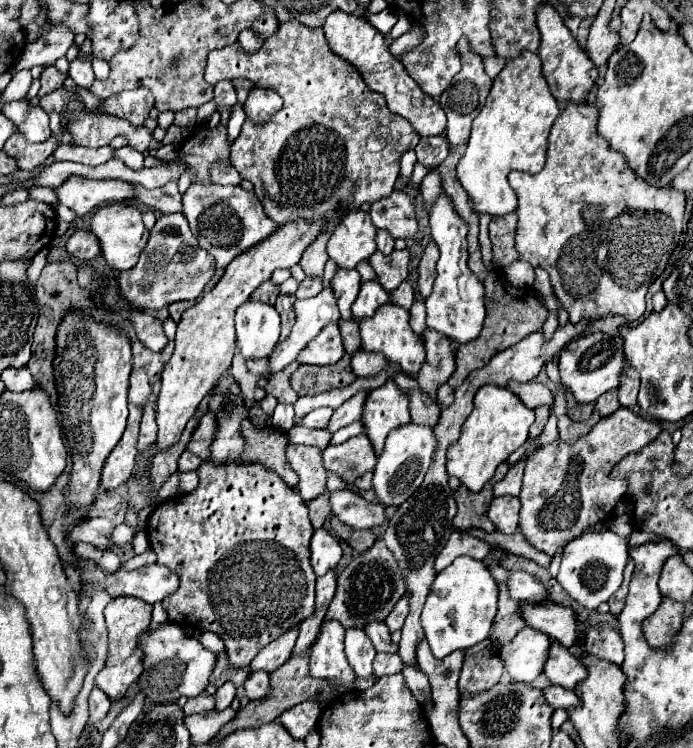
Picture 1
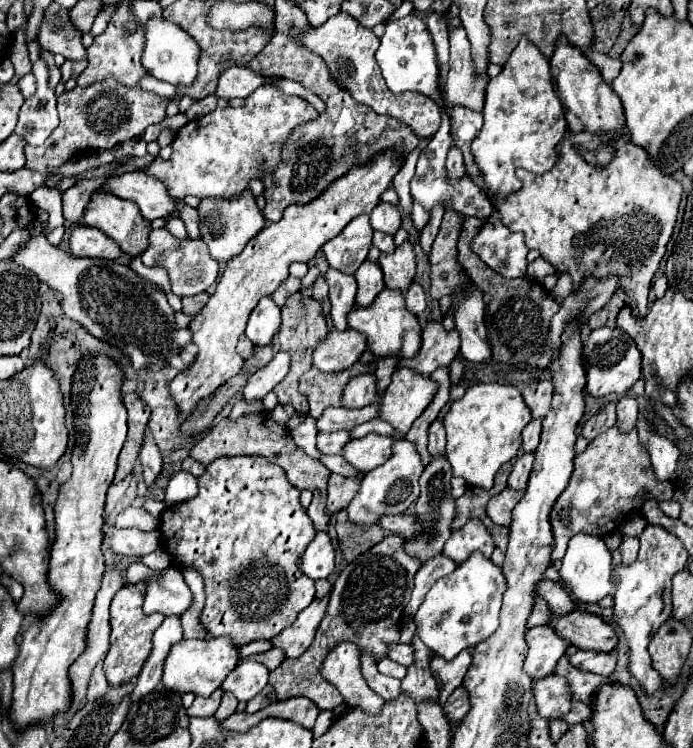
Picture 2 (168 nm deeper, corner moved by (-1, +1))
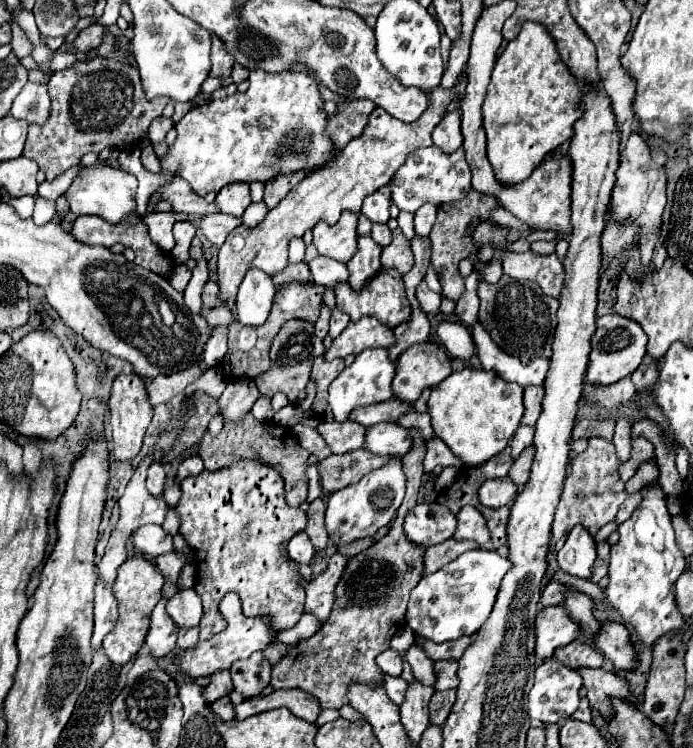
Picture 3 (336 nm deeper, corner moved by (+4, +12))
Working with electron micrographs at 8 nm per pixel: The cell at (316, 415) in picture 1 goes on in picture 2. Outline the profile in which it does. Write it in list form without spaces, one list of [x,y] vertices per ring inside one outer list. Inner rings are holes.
[[[369,405],[363,409],[343,409],[343,407],[329,407],[321,419],[317,419],[319,431],[341,431],[339,427],[357,427],[365,421],[379,417],[379,405]]]

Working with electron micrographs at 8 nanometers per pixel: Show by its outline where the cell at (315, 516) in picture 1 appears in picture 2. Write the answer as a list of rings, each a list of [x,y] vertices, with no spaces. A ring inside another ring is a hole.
[[[359,473],[355,477],[341,477],[341,475],[331,475],[329,485],[327,485],[327,513],[333,515],[349,505],[349,499],[355,497],[361,479],[365,473]]]

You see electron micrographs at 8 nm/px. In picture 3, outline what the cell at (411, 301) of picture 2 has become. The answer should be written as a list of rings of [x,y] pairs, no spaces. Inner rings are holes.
[[[422,280],[422,282],[418,284],[418,288],[416,288],[416,300],[418,300],[420,308],[422,308],[426,314],[436,314],[436,312],[440,310],[440,300],[442,300],[442,296],[436,294],[436,292],[432,292],[432,290],[428,290],[426,282]]]

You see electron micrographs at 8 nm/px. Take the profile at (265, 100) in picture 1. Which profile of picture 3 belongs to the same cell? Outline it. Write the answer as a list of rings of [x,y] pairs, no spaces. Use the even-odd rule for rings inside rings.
[[[260,68],[250,72],[250,88],[244,94],[234,94],[224,100],[210,100],[192,108],[174,128],[178,132],[176,142],[168,146],[168,152],[160,158],[162,172],[170,172],[188,180],[192,190],[200,196],[208,192],[220,192],[222,186],[234,182],[268,182],[280,172],[310,170],[322,166],[332,154],[332,142],[324,136],[326,112],[316,82],[300,72],[270,74]]]

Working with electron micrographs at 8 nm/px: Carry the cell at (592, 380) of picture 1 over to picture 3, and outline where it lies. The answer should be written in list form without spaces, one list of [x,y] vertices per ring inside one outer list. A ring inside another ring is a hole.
[[[606,314],[596,320],[596,332],[592,336],[592,352],[586,370],[586,382],[598,386],[610,386],[626,376],[630,376],[646,354],[646,334],[634,320],[622,318],[618,314]]]

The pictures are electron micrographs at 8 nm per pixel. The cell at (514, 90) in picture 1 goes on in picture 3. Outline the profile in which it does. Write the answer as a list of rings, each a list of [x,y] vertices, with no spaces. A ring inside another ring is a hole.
[[[524,22],[520,34],[508,42],[506,50],[498,56],[492,80],[488,84],[488,92],[484,98],[482,114],[484,114],[484,132],[486,132],[486,154],[494,168],[494,174],[502,184],[518,184],[524,182],[526,176],[534,170],[534,166],[540,164],[540,160],[572,136],[572,124],[582,116],[582,110],[578,108],[580,102],[580,88],[576,86],[576,80],[572,78],[568,66],[560,60],[552,38],[548,32],[544,32],[542,24]]]

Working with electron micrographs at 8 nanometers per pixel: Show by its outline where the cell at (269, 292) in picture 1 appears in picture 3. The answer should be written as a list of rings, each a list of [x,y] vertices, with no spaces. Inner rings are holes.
[[[298,262],[298,264],[288,264],[284,268],[284,272],[276,274],[272,278],[274,286],[280,288],[284,284],[290,284],[290,282],[310,282],[310,270],[308,270],[308,264],[306,262]]]

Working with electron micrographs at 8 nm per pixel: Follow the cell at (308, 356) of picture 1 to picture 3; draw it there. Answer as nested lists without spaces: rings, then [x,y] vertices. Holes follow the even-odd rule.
[[[360,318],[358,322],[350,322],[346,330],[332,340],[332,346],[324,352],[324,360],[336,360],[336,358],[346,358],[348,354],[360,354],[366,348],[388,348],[394,344],[394,334],[388,326],[384,326],[378,318]]]

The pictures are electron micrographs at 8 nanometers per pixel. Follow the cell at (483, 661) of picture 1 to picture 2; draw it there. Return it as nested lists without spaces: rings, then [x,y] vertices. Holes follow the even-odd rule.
[[[463,687],[455,689],[449,699],[445,701],[443,705],[443,711],[445,711],[445,717],[449,719],[449,723],[459,723],[465,713],[469,711],[469,697],[467,697],[467,691]]]

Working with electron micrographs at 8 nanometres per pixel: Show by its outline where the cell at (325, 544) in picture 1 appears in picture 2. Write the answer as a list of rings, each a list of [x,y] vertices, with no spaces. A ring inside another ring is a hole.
[[[319,531],[299,559],[301,571],[311,579],[325,579],[335,567],[335,551],[327,533]]]

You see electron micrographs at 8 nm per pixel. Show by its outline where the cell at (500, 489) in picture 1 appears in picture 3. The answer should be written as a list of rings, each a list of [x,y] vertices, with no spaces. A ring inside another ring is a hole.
[[[528,446],[522,450],[522,454],[514,460],[510,472],[508,472],[508,478],[514,480],[516,484],[526,484],[528,480],[528,472],[530,472],[530,464],[532,464],[532,458],[534,458],[534,446]]]

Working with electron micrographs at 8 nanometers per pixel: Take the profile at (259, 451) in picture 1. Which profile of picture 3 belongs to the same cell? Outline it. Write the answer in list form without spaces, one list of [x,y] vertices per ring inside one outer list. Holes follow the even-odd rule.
[[[248,412],[240,422],[226,422],[218,436],[210,436],[210,432],[206,432],[200,442],[198,454],[204,460],[206,470],[224,468],[240,458],[258,458],[266,464],[274,464],[274,468],[286,480],[286,502],[290,506],[300,506],[308,496],[306,468],[308,468],[310,452],[300,446],[296,434],[290,428],[278,426],[274,422],[260,422],[252,416],[252,412]]]

